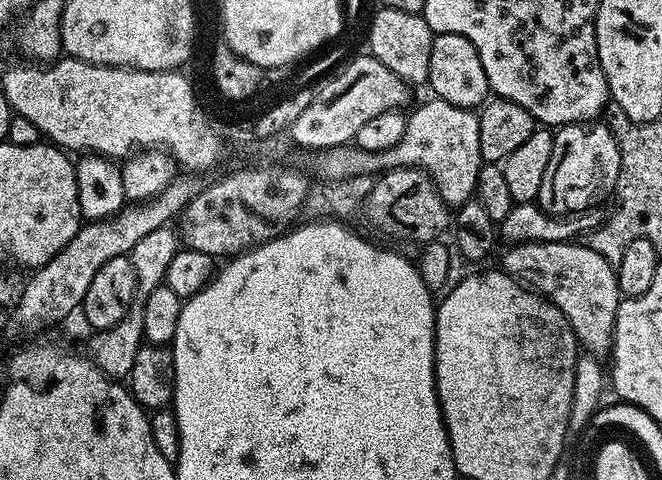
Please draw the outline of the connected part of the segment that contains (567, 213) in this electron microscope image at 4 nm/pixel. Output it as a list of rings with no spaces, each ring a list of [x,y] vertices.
[[[601,122],[566,124],[555,129],[550,162],[542,174],[538,203],[549,216],[568,218],[580,212],[596,196],[600,184],[612,186],[618,178],[622,148],[616,145],[612,132]]]

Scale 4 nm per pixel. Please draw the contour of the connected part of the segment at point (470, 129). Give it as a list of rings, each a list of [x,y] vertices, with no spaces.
[[[432,98],[429,104],[422,105],[416,113],[408,116],[404,139],[399,145],[398,153],[404,159],[401,161],[407,162],[411,167],[440,176],[434,180],[434,187],[441,199],[448,206],[461,206],[473,199],[476,180],[480,176],[482,161],[479,133],[480,118],[475,111]]]

